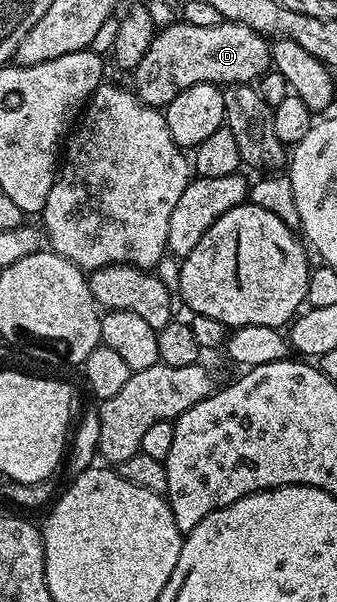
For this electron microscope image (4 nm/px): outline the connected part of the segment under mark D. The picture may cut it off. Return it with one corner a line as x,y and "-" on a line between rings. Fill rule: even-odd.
178,20
165,28
158,28
136,68
135,92
144,105
164,107
187,87
207,83
228,87
256,82
270,72
273,63
270,42
262,33
251,31
238,21
221,20
215,27
191,27

